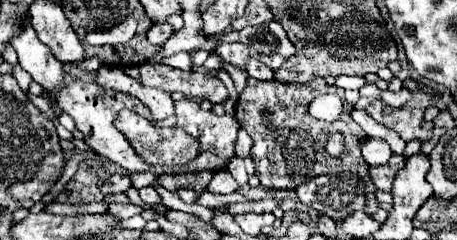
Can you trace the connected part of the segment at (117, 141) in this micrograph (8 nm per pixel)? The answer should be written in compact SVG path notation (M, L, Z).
M69 82L69 84L67 84L65 88L61 88L55 96L57 96L59 108L61 108L65 114L69 114L69 116L75 120L77 128L83 132L85 144L91 146L99 156L109 158L111 162L115 162L115 164L119 164L121 168L131 170L131 172L149 172L149 174L153 174L153 176L161 176L161 174L181 174L181 172L179 172L181 166L171 168L171 166L149 166L149 164L145 164L145 162L135 154L135 148L129 144L129 140L127 140L121 132L119 132L119 138L117 138L115 118L117 118L117 114L119 114L123 108L129 108L129 110L141 114L143 118L153 120L149 108L147 108L141 100L137 100L137 98L133 98L133 96L129 96L129 94L123 94L123 92L105 90L105 88L101 88L99 84L95 84L95 82L91 82L91 84L85 84L85 82Z

